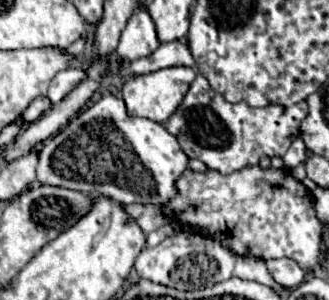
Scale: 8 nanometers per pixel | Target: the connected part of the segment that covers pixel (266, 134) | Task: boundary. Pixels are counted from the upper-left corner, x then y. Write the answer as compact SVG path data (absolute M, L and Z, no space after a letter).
M199 74L185 94L179 108L165 122L165 128L177 138L181 150L189 158L197 158L221 174L231 174L235 170L259 164L261 156L283 156L287 146L299 136L299 122L307 116L307 104L299 102L295 106L265 106L251 108L247 102L231 104L221 94L211 90L209 82Z

